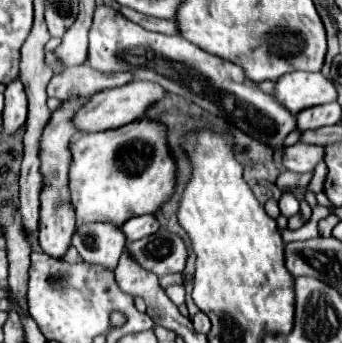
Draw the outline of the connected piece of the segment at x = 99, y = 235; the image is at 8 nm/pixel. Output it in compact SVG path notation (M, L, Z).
M83 223L73 233L73 247L83 261L99 263L109 269L117 267L117 259L125 249L125 233L113 223Z

